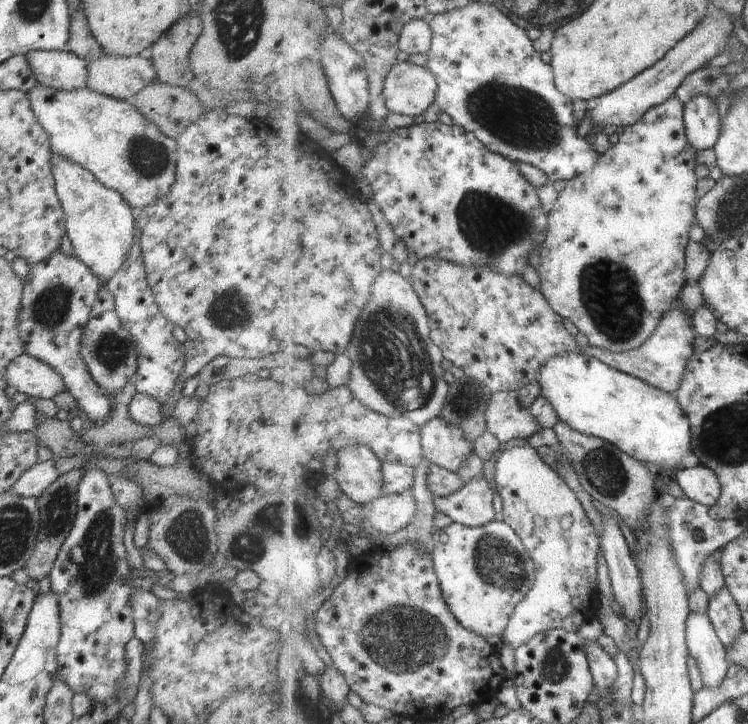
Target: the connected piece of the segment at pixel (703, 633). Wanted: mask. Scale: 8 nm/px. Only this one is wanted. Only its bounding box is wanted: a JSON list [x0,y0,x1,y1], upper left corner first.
[687,610,732,687]

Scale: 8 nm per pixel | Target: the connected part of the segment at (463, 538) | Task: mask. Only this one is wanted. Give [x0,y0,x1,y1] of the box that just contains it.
[434,520,538,637]

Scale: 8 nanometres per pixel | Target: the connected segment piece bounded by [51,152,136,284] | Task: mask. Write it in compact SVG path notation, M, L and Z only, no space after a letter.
M52 152L51 171L75 256L106 284L121 268L133 245L136 222L132 207L119 192L98 182L89 170L58 153Z

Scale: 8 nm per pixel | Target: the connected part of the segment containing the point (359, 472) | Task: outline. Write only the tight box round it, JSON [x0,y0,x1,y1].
[336,444,386,506]

